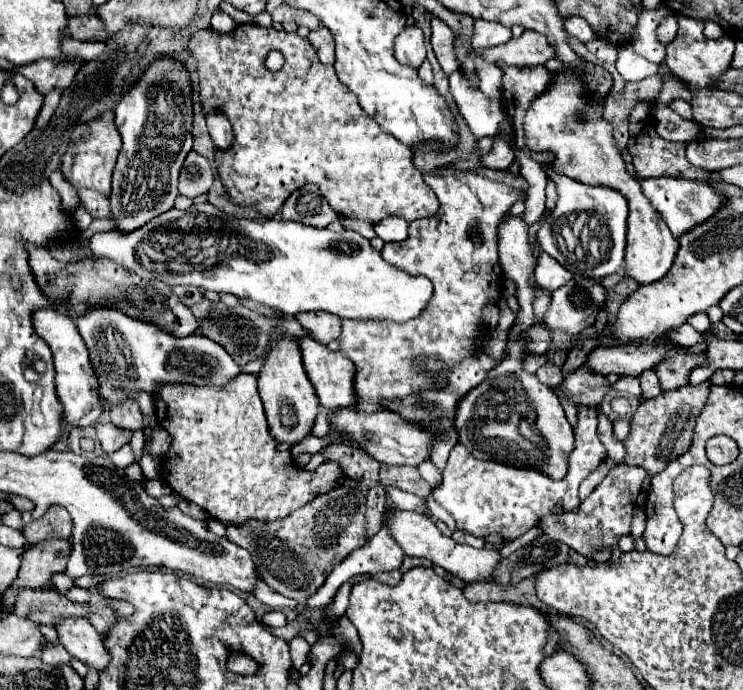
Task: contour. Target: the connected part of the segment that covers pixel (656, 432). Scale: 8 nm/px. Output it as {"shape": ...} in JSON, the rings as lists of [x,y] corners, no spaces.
{"shape":[[[702,382],[698,386],[682,386],[678,390],[662,392],[656,398],[644,400],[630,420],[632,430],[624,440],[624,446],[626,446],[624,462],[632,466],[640,466],[648,470],[650,476],[654,476],[654,474],[660,474],[660,470],[664,470],[668,462],[672,462],[682,452],[686,452],[692,440],[694,422],[706,404],[708,388],[710,388],[710,382]]]}

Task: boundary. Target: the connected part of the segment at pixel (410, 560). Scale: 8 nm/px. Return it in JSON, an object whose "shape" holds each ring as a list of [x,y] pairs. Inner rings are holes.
{"shape":[[[405,556],[400,571],[406,573],[408,570],[416,566],[432,567],[433,563],[425,558]]]}

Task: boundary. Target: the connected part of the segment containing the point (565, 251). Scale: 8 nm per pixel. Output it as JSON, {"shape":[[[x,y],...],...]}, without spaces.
{"shape":[[[543,165],[543,168],[549,179],[556,182],[558,202],[550,218],[538,230],[542,250],[580,278],[604,278],[618,272],[624,264],[626,248],[628,204],[624,196],[610,188],[586,186],[568,176],[560,176],[550,165]]]}

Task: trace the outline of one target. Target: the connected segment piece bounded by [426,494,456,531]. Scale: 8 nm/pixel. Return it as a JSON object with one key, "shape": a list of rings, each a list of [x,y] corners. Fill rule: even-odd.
{"shape":[[[430,494],[426,499],[426,505],[432,512],[433,517],[440,518],[444,523],[446,523],[451,531],[456,529],[454,518],[435,501],[432,494]]]}

